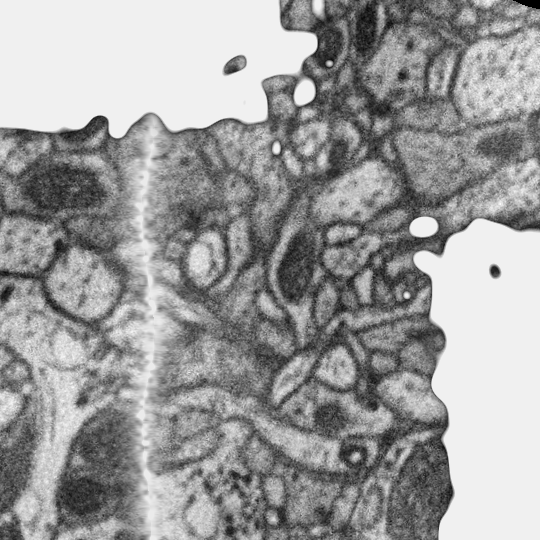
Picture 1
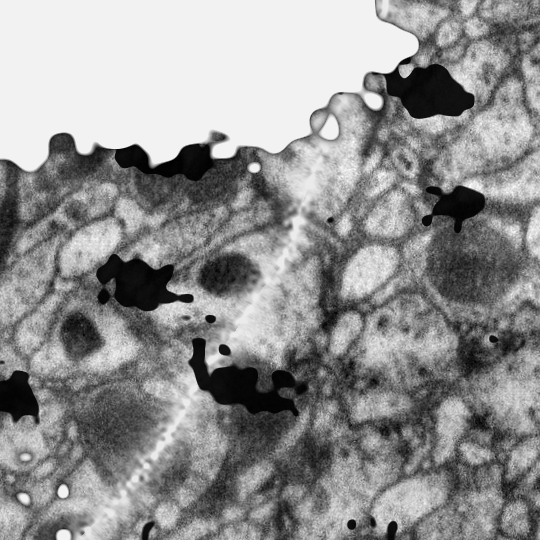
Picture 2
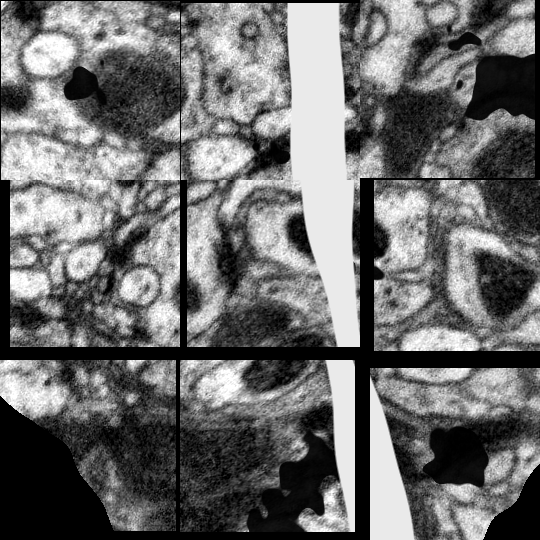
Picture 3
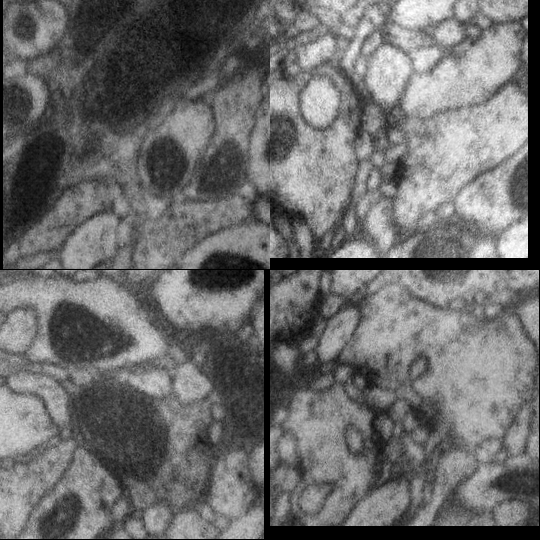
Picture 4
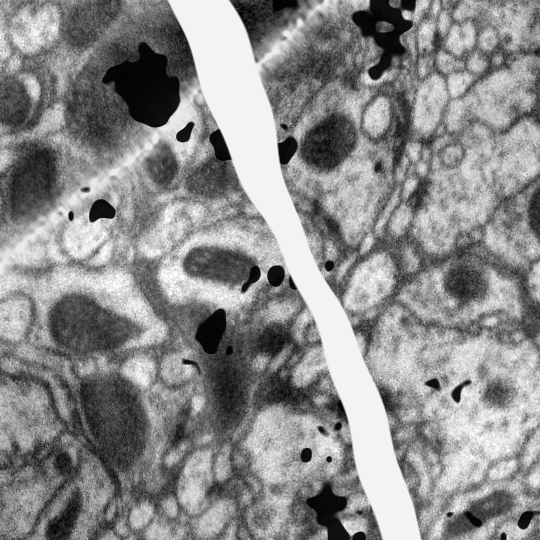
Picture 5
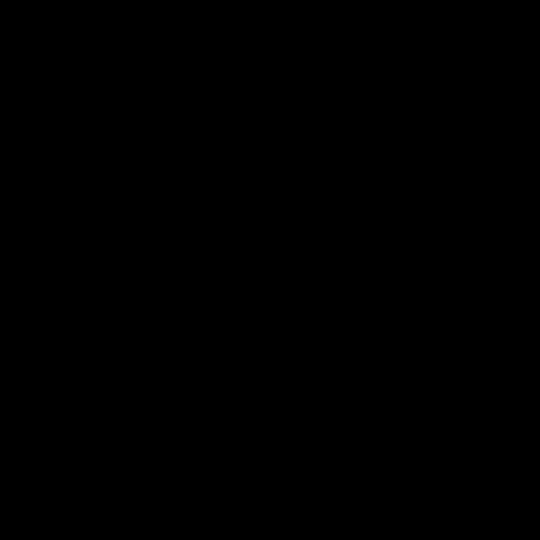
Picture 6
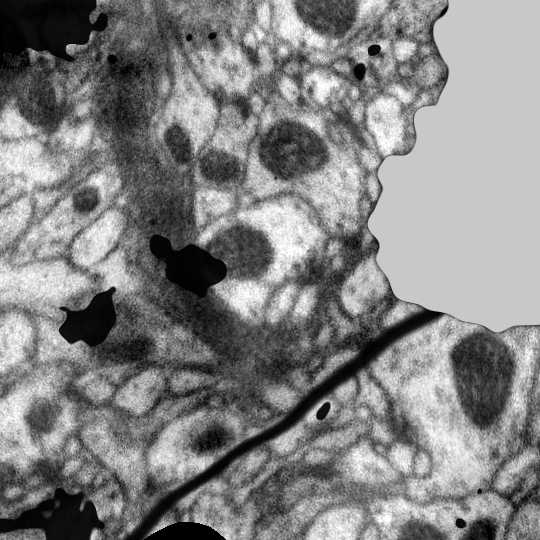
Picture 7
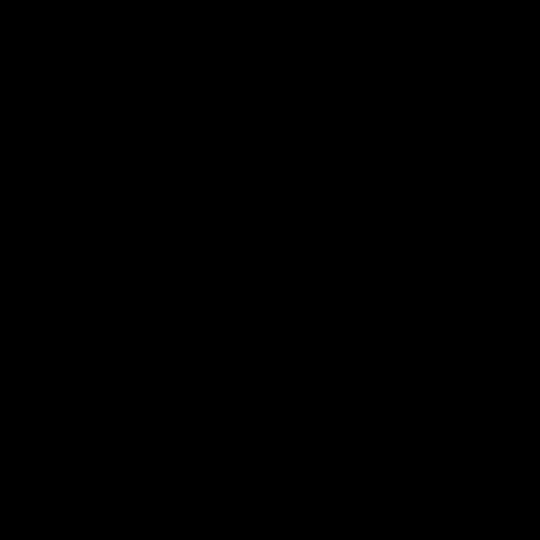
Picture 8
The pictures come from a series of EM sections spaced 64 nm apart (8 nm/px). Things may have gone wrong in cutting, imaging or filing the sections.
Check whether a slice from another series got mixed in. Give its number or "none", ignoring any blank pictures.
1

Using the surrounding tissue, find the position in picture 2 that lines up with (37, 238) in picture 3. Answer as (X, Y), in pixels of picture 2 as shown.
(451, 60)

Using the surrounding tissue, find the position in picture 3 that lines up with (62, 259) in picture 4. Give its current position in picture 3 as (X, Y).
(468, 372)

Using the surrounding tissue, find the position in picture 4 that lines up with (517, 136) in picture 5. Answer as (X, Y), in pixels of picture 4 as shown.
(497, 110)

